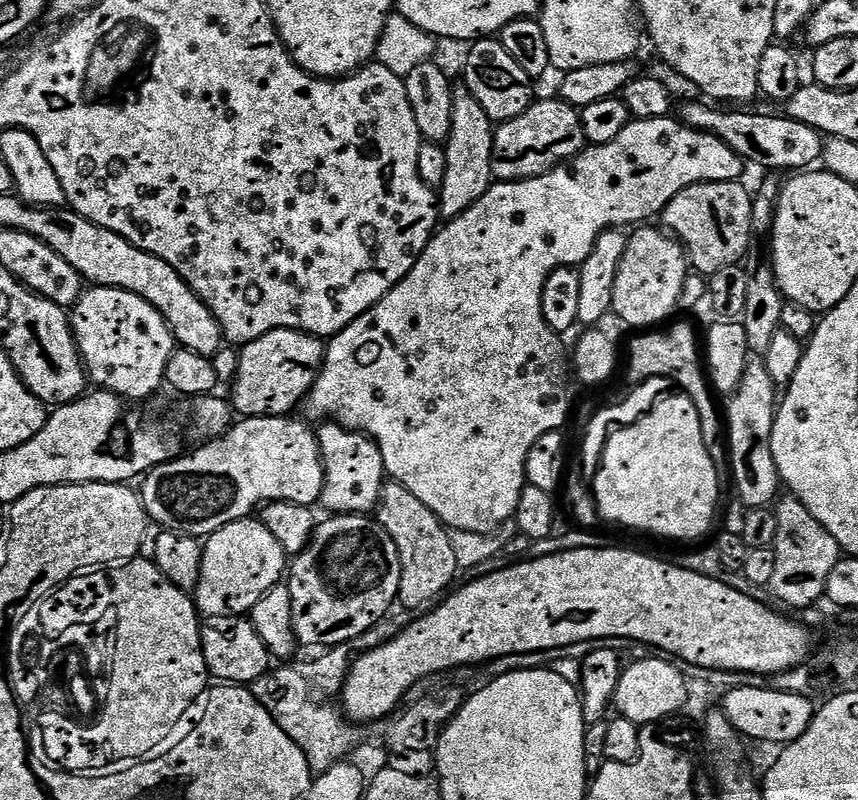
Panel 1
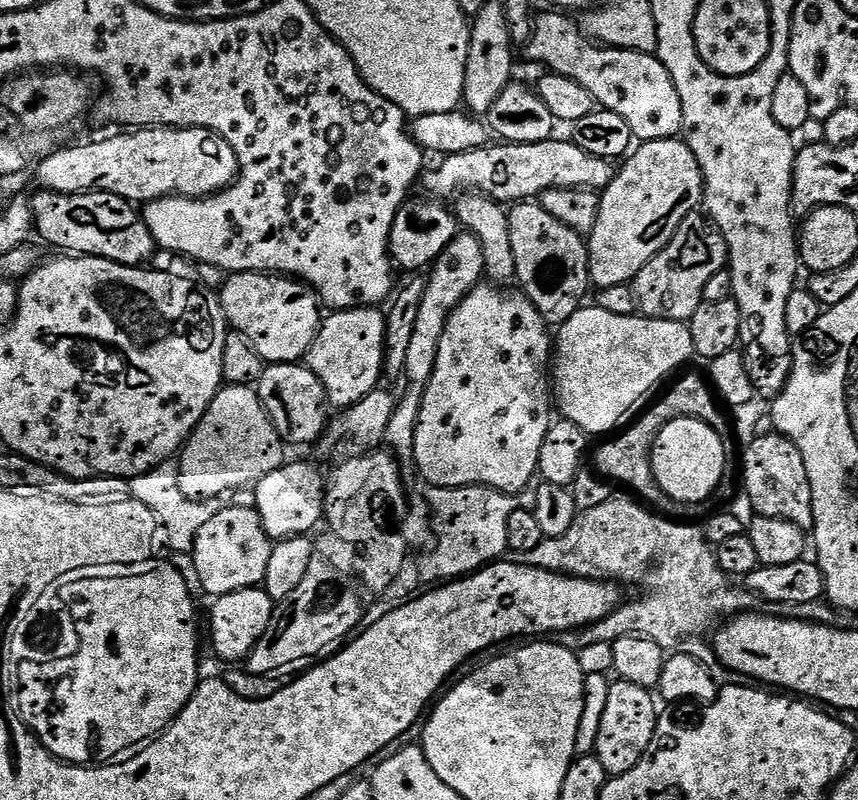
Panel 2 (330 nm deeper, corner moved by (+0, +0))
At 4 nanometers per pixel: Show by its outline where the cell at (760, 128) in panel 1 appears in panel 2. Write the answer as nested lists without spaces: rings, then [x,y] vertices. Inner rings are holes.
[[[551,10],[545,16],[537,15],[532,36],[526,51],[532,60],[545,64],[548,72],[556,72],[566,78],[574,78],[590,94],[603,111],[626,118],[633,137],[637,141],[671,140],[681,135],[682,98],[674,90],[674,82],[655,54],[648,55],[632,49],[598,46],[597,42],[582,31],[581,25],[571,20],[571,15]]]

